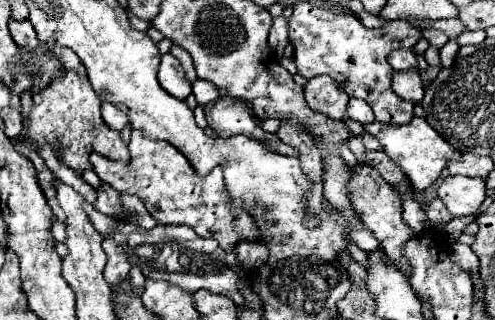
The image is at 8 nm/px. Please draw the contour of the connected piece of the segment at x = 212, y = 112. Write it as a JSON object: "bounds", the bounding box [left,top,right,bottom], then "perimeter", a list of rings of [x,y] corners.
{"bounds":[203,96,265,140],"perimeter":[[[221,96],[215,102],[203,106],[207,124],[223,138],[237,134],[249,136],[253,140],[263,140],[265,130],[259,126],[259,118],[241,104],[241,100],[231,100],[231,96]]]}

